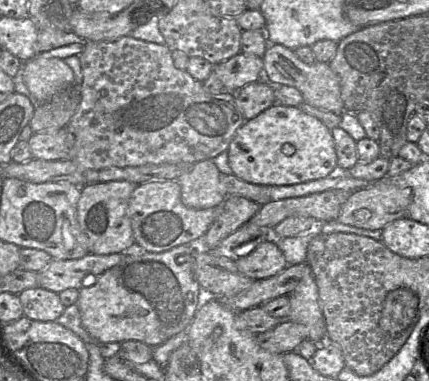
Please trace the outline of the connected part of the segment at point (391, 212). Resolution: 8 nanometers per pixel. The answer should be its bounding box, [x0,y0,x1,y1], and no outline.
[335,182,411,230]

